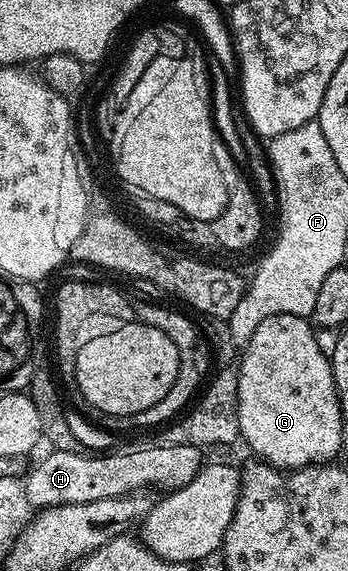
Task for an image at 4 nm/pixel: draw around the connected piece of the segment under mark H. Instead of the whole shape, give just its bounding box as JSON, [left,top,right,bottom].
[23,443,202,509]

